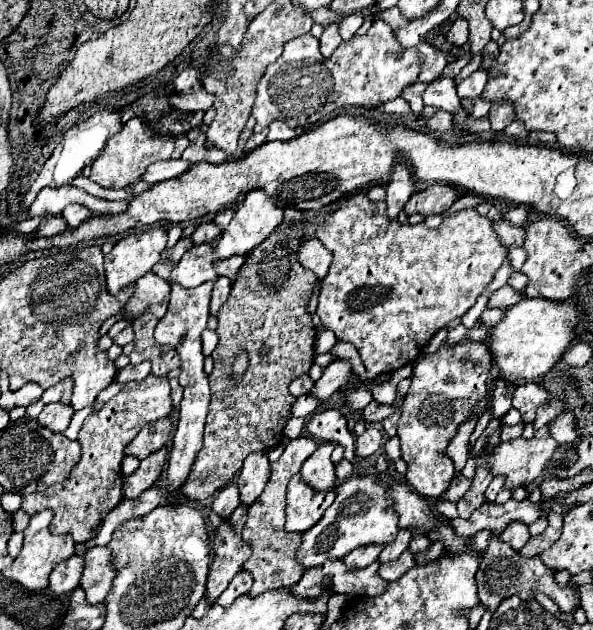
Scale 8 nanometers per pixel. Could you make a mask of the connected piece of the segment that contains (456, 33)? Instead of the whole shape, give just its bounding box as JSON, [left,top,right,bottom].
[446,18,468,46]

